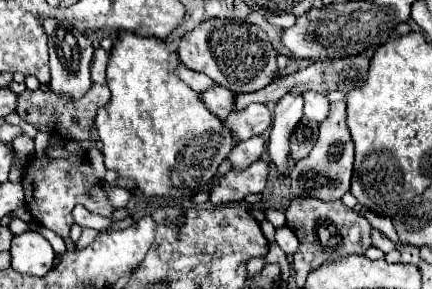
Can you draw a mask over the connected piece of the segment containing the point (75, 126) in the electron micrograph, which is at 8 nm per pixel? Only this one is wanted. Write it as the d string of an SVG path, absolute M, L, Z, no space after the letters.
M92 85L92 89L78 101L68 101L68 97L52 93L52 91L24 91L18 95L18 109L16 113L30 125L34 125L42 133L60 135L64 139L78 139L78 141L90 141L90 133L94 127L96 111L104 107L110 99L110 89L106 85Z

